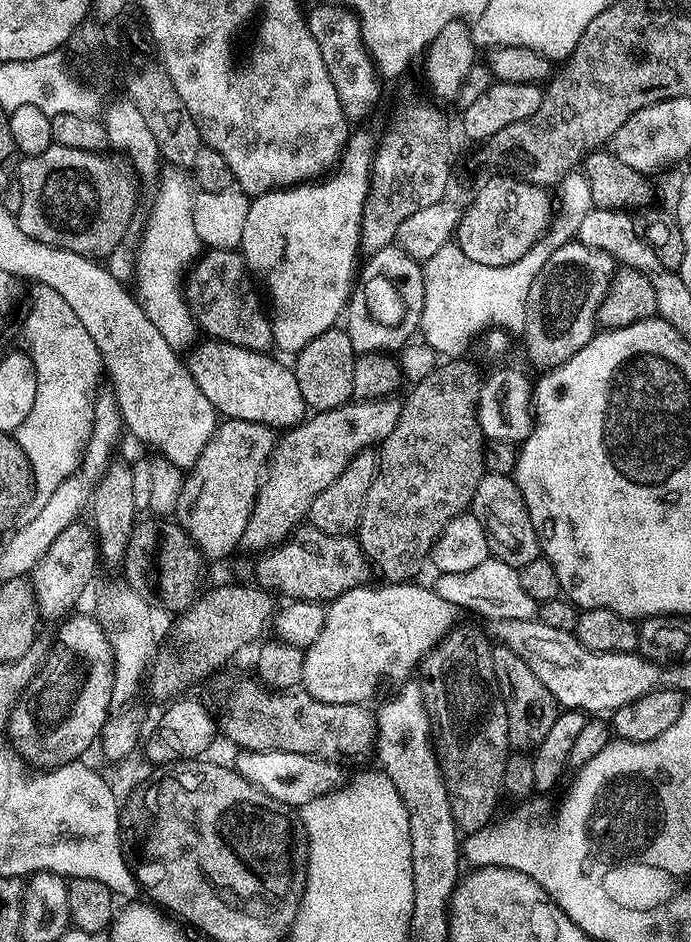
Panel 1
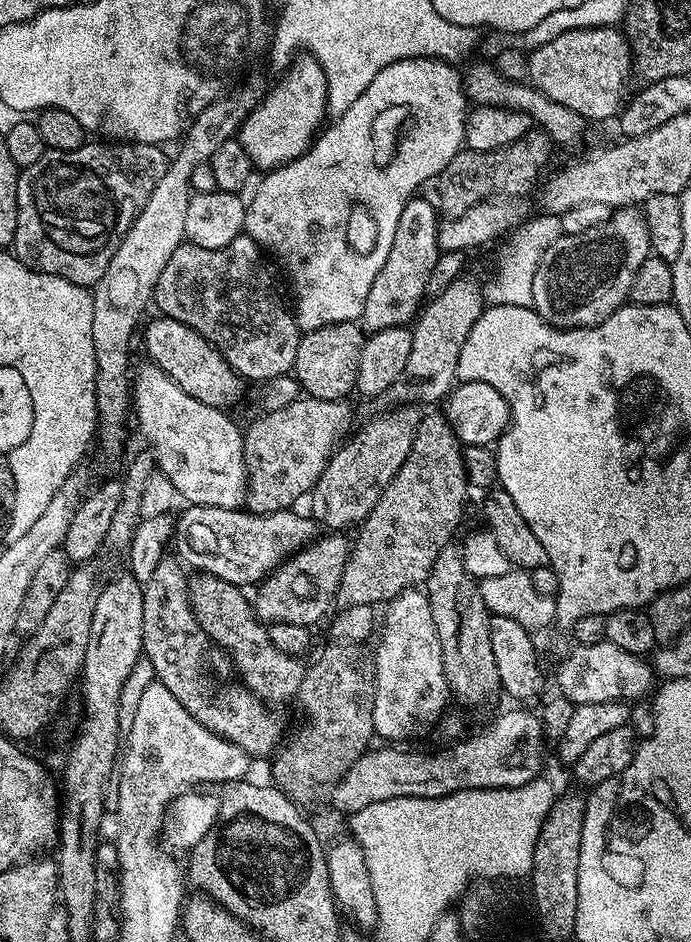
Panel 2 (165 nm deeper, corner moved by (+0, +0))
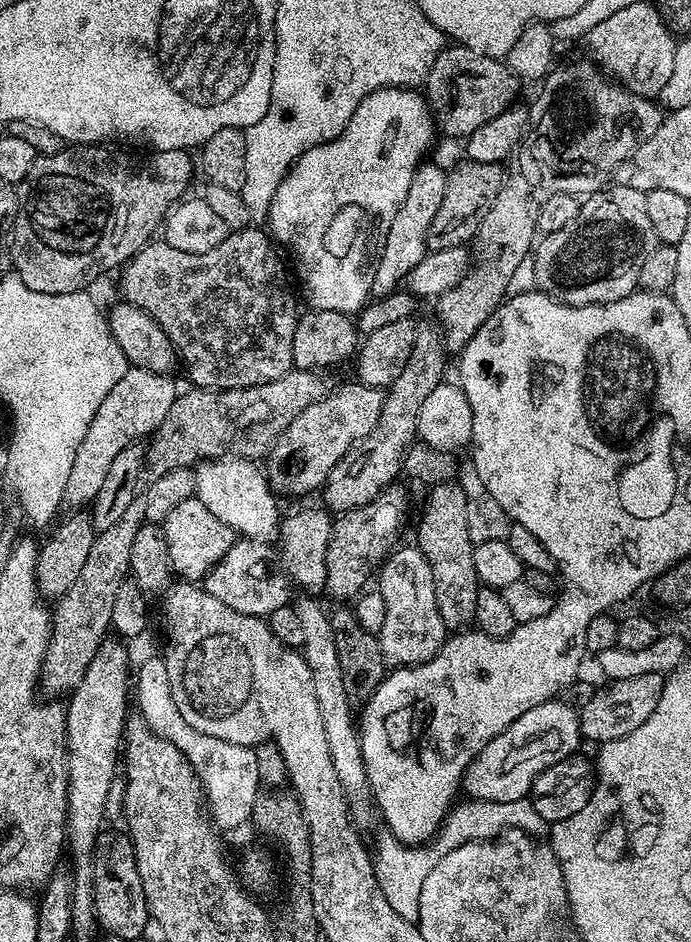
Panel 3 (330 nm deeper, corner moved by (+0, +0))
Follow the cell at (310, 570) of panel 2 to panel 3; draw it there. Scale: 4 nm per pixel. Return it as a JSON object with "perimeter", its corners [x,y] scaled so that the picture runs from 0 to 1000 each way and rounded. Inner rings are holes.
{"perimeter":[[[569,512],[547,524],[530,537],[518,537],[505,544],[493,544],[485,549],[480,558],[478,580],[472,584],[472,618],[469,619],[473,632],[480,632],[486,639],[504,639],[528,627],[533,615],[546,610],[547,604],[562,593],[564,587],[575,581],[573,572],[579,569],[579,559],[585,556],[585,547],[590,544],[590,522],[577,518],[577,513]]]}

